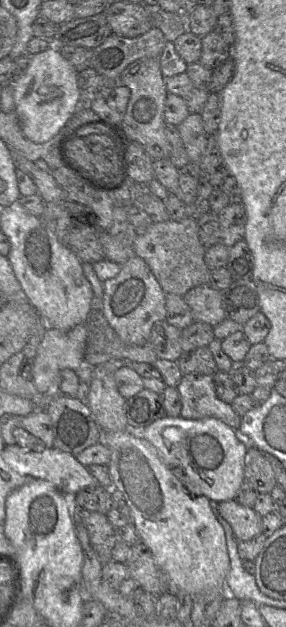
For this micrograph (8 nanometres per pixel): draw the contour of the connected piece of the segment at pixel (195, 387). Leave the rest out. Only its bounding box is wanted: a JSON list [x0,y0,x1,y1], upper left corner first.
[176,374,241,431]

